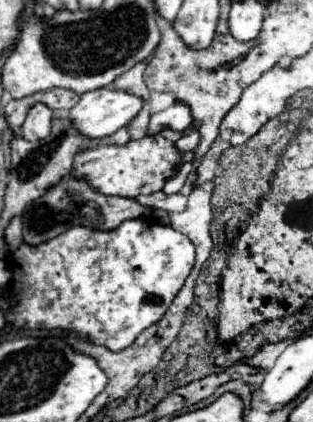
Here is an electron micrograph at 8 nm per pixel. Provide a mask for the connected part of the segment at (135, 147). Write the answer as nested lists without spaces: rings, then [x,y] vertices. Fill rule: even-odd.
[[[159,134],[129,140],[127,144],[105,144],[83,150],[75,156],[73,174],[85,178],[93,188],[107,196],[139,196],[159,192],[169,178],[173,178],[183,164],[183,152]]]

